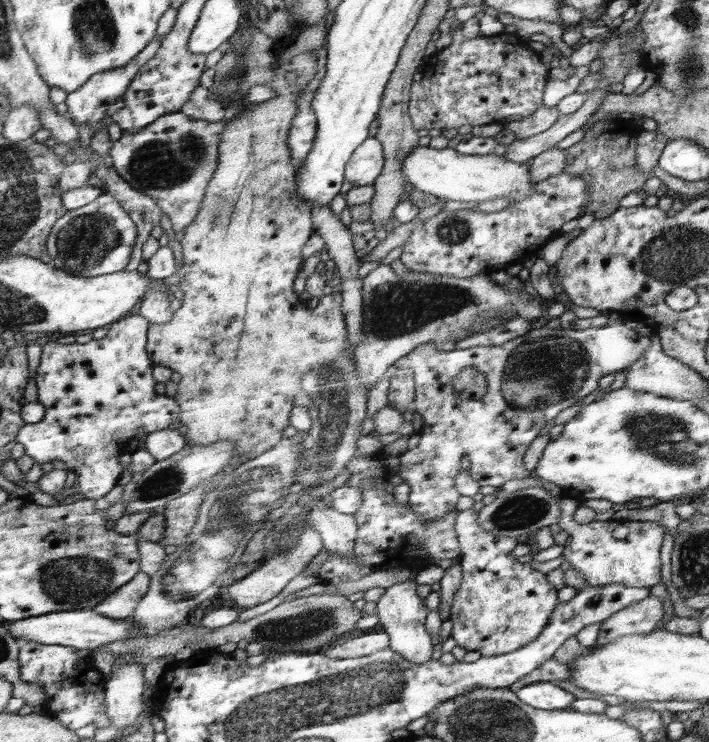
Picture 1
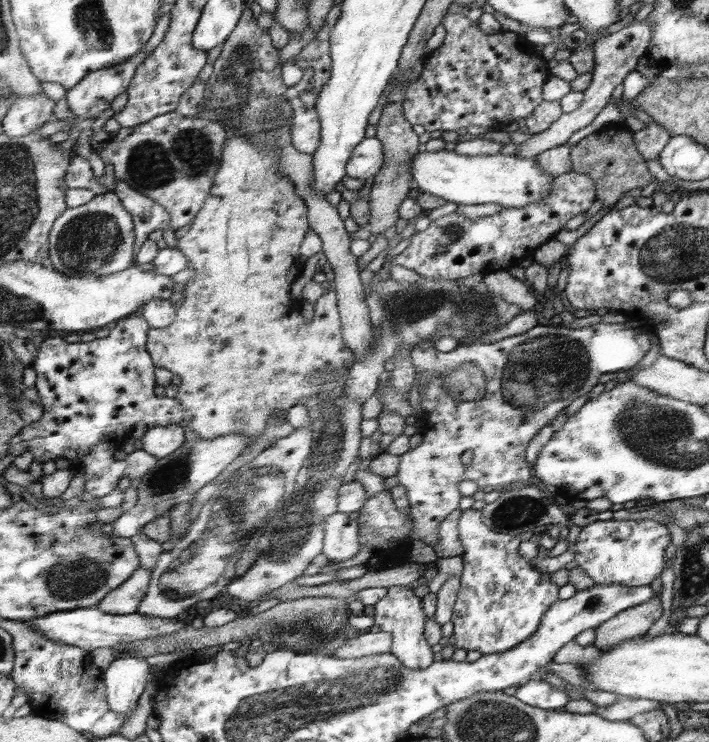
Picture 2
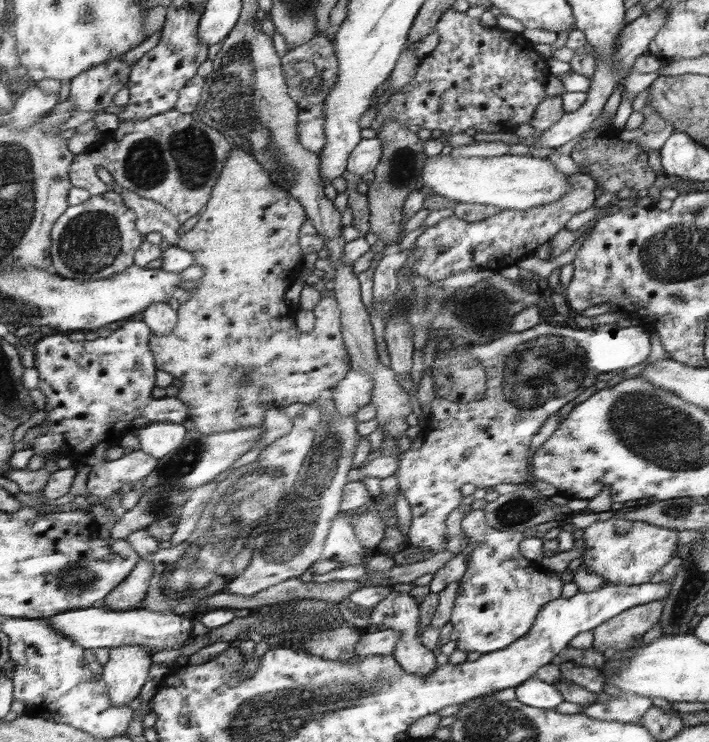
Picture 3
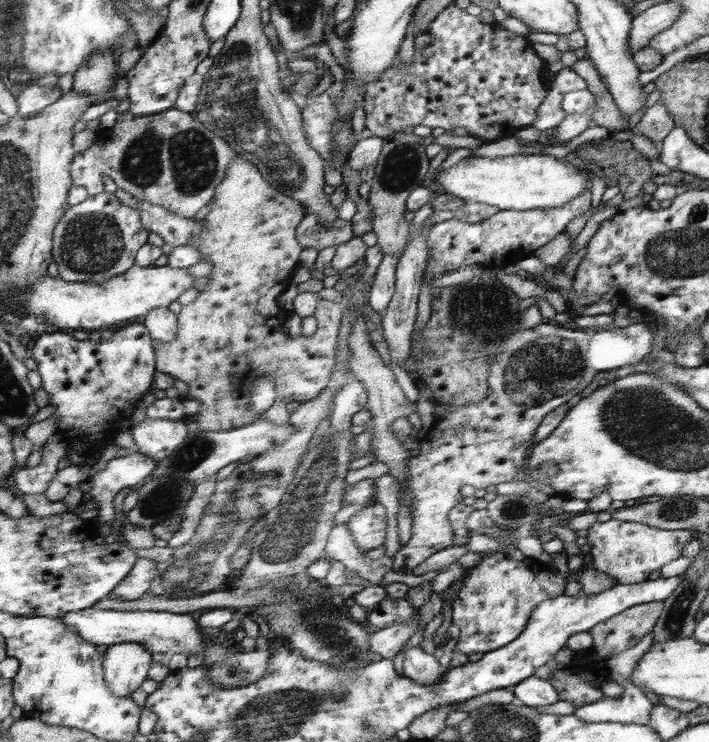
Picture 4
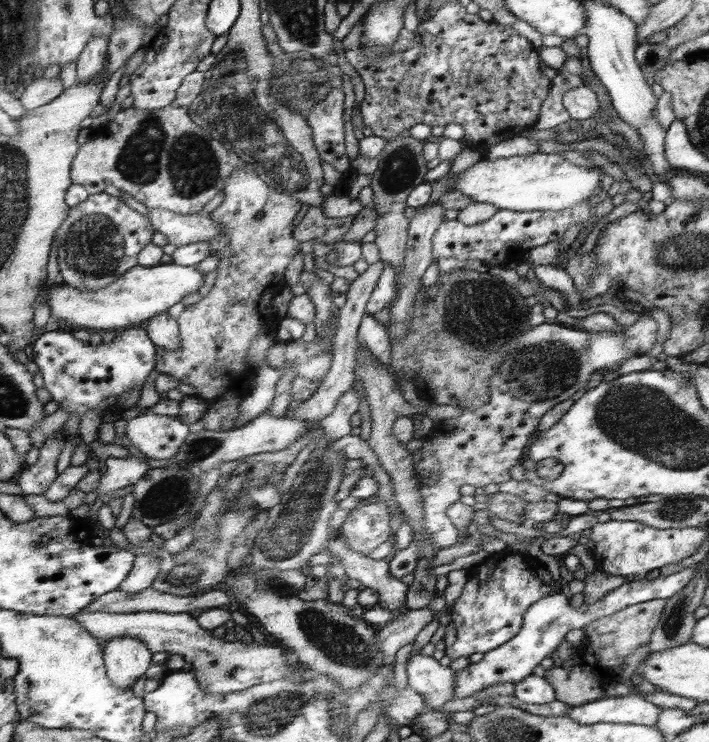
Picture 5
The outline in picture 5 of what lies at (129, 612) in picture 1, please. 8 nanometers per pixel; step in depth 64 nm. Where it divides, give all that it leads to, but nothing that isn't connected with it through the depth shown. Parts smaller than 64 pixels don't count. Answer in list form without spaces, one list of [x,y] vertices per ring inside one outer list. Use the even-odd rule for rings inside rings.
[[[142,554],[135,558],[130,576],[124,580],[119,589],[126,594],[138,594],[152,587],[152,583],[159,574],[160,558],[156,554]]]

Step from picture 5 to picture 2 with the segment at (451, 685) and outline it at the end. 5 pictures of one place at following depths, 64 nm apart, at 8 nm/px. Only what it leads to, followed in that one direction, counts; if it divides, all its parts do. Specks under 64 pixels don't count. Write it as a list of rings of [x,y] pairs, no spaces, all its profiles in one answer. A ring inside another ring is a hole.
[[[391,586],[374,610],[374,625],[391,635],[391,654],[394,654],[409,670],[423,670],[434,663],[432,646],[427,642],[425,632],[426,614],[422,599],[408,586]]]

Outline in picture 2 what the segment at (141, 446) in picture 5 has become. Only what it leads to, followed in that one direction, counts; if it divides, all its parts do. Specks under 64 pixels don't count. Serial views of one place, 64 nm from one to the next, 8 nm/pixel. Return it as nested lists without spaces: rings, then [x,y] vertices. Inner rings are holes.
[[[180,425],[148,428],[141,438],[143,450],[157,459],[164,458],[184,444],[184,428]]]

